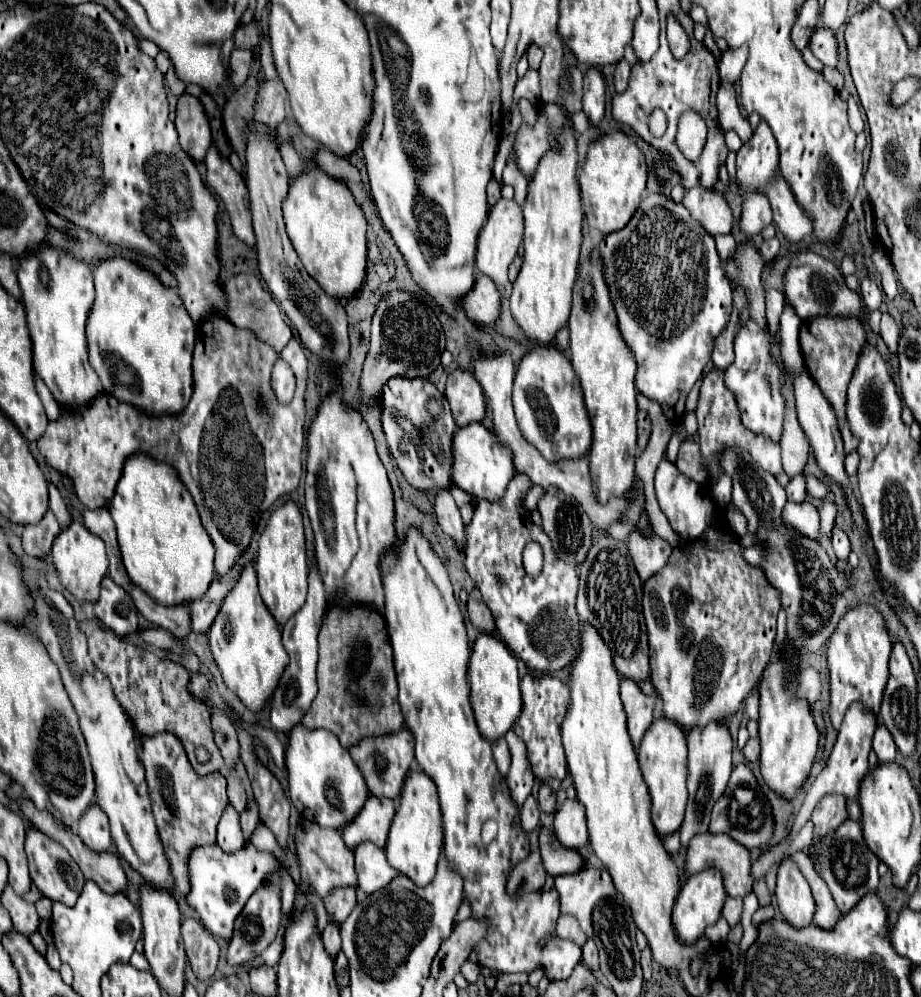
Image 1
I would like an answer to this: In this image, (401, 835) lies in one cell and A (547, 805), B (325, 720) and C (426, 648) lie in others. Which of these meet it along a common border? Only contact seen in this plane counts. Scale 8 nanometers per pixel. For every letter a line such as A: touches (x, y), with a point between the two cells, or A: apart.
A: apart
B: apart
C: touches (439, 805)

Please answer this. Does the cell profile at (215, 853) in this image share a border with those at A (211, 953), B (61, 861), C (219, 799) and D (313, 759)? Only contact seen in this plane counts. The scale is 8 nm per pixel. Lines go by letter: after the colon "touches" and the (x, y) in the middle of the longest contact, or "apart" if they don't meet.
A: touches (206, 929)
B: apart
C: touches (187, 860)
D: apart

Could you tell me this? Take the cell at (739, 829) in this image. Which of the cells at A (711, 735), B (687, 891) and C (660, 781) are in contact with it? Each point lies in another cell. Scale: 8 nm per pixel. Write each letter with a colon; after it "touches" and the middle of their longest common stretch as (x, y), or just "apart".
A: touches (725, 786)
B: apart
C: apart

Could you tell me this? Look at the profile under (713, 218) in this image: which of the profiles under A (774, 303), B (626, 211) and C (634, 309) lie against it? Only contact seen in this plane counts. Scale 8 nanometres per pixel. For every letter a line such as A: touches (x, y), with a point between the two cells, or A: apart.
A: apart
B: apart
C: touches (698, 219)

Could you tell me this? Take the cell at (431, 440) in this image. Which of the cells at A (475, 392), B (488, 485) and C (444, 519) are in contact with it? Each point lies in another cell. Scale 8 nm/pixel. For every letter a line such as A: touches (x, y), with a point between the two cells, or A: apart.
A: touches (450, 409)
B: touches (451, 456)
C: touches (439, 487)

